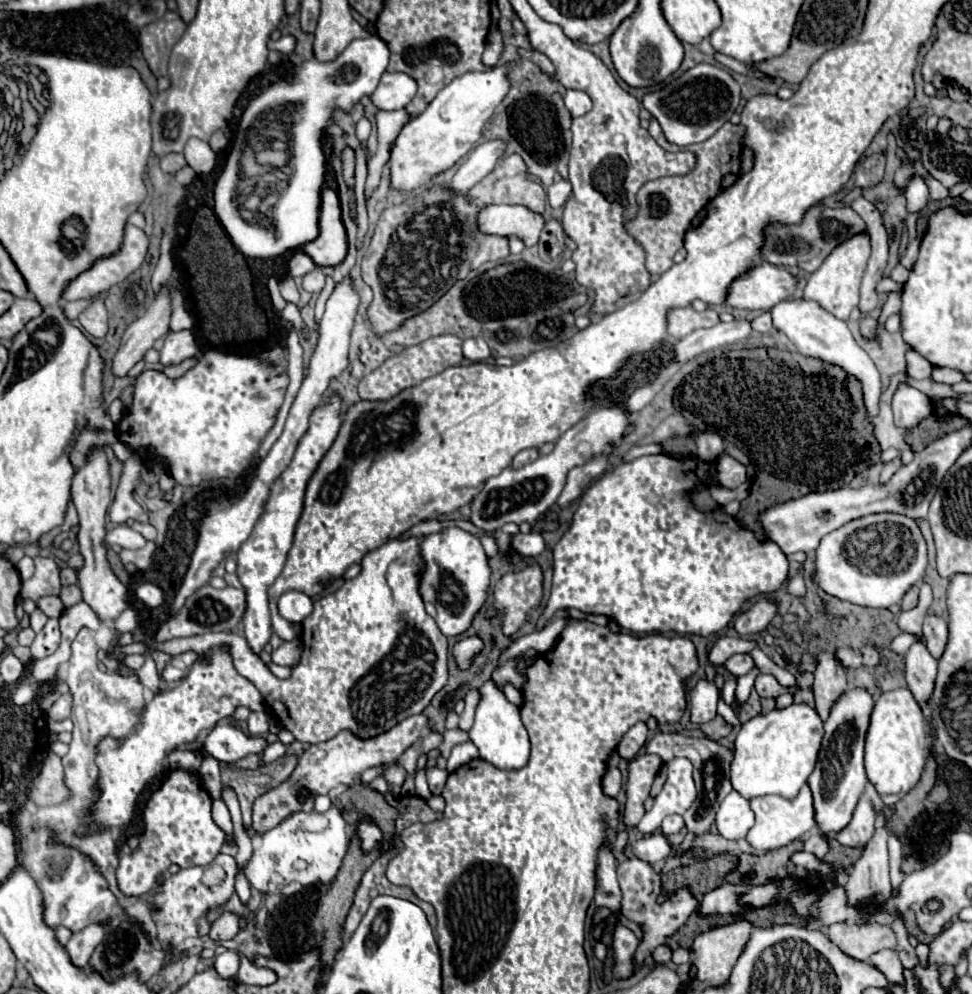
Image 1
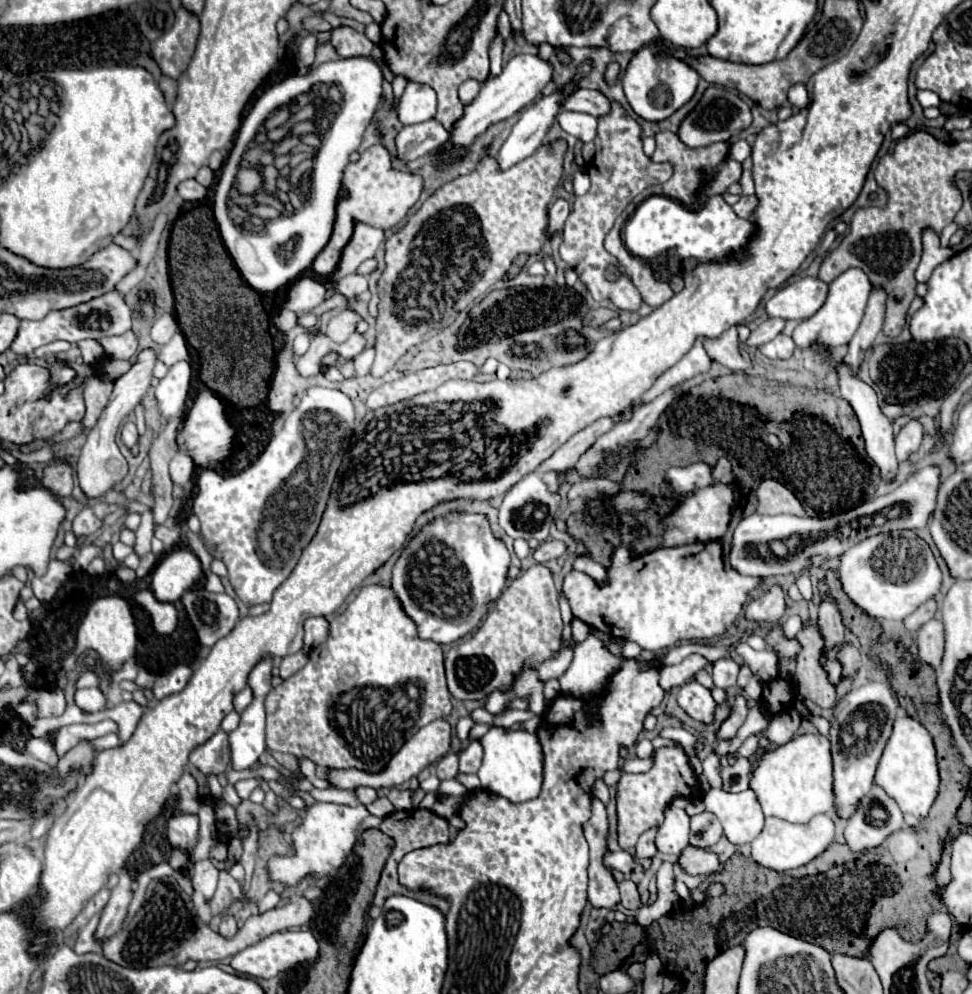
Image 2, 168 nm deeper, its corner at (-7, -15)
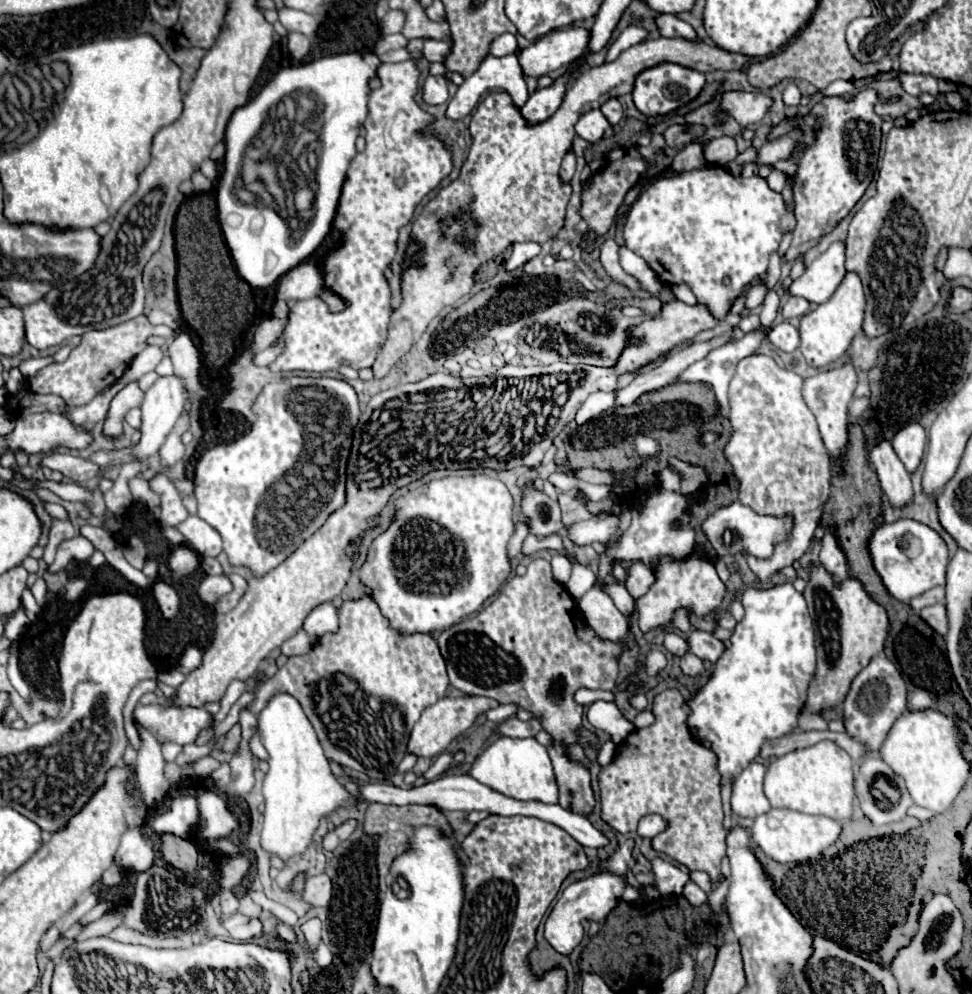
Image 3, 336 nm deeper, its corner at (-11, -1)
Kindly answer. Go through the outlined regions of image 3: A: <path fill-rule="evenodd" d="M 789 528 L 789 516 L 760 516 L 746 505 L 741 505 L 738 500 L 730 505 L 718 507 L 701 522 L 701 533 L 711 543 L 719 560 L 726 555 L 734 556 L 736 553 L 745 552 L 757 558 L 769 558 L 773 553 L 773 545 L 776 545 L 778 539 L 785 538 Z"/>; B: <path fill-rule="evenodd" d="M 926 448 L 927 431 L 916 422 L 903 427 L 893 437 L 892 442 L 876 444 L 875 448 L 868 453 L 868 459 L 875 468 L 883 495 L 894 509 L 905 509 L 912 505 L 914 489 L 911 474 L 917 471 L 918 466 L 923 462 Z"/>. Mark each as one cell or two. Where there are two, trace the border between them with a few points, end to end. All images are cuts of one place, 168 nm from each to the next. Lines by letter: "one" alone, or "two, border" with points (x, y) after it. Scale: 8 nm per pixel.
A: one
B: two, border (891, 442), (895, 455), (910, 474)

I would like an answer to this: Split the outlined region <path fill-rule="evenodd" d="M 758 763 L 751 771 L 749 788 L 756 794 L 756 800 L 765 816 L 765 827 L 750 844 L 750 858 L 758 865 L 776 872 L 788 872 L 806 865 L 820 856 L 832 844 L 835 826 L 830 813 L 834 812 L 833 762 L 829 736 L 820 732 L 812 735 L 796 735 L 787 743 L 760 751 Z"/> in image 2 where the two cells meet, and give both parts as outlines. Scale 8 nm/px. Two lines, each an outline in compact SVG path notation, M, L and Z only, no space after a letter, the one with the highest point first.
M820 732L815 735L797 734L796 739L760 751L759 756L758 763L755 763L751 771L749 788L756 794L765 818L779 817L790 823L805 824L815 815L834 812L833 762L829 736L821 735Z
M822 813L812 817L808 823L790 823L779 817L765 818L765 827L760 835L750 844L750 858L758 865L773 869L776 872L788 872L806 865L812 859L820 856L832 844L835 826L830 813Z

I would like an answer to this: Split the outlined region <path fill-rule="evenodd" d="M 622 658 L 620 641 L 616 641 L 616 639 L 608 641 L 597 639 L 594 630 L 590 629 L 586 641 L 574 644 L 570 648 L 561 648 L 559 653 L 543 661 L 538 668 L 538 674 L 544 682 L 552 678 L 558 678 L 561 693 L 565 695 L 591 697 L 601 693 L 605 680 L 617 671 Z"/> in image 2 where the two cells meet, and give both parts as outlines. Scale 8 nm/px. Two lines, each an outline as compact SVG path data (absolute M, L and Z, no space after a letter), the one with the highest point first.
M590 629L586 641L573 645L573 658L569 663L568 670L558 678L561 693L585 697L599 695L601 688L604 688L605 680L609 679L609 676L620 667L622 658L620 641L597 639L594 630Z
M573 647L561 648L559 653L554 654L552 658L548 658L540 664L540 668L538 668L540 679L546 682L552 678L560 678L568 670L572 658Z

